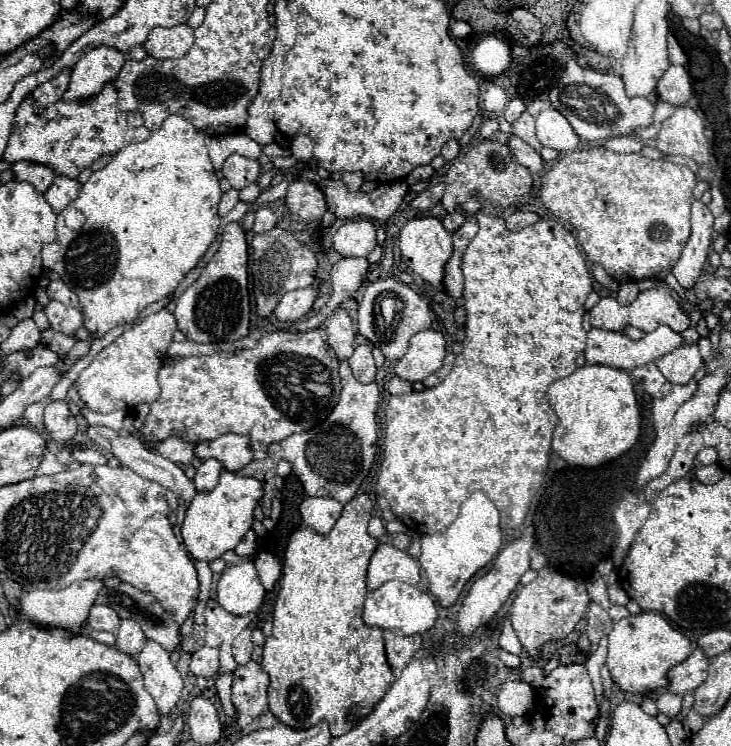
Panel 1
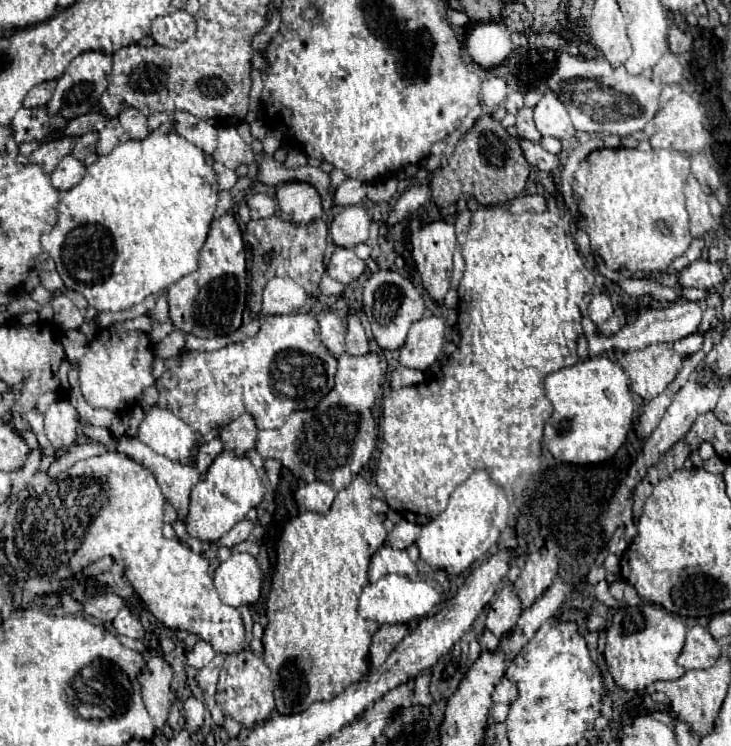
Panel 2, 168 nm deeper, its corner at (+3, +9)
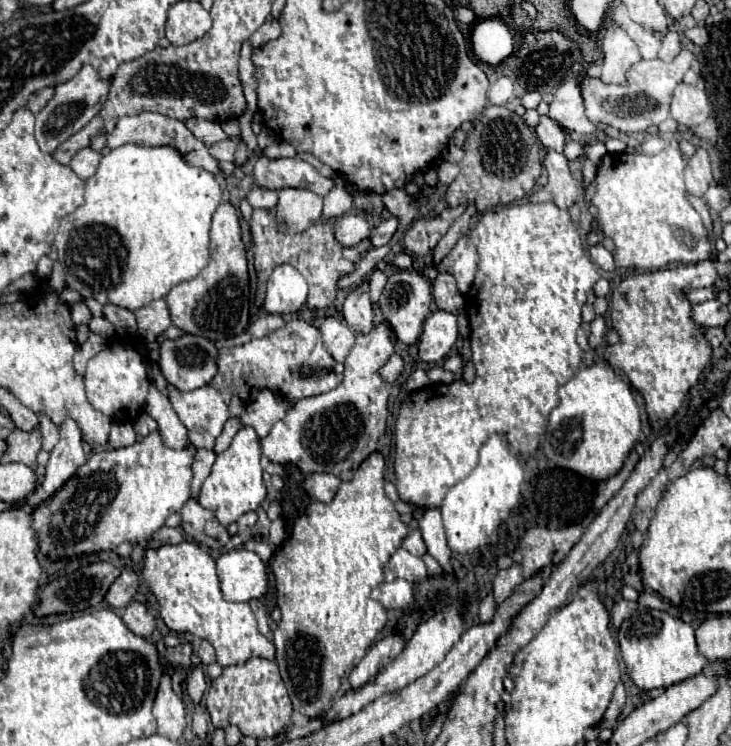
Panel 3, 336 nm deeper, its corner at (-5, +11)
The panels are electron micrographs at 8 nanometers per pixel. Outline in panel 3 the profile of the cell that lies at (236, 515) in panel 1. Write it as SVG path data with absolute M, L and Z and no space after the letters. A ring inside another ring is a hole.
M242 427L234 435L232 445L224 453L216 455L212 473L204 481L198 501L204 509L210 509L214 513L214 517L218 519L220 525L228 527L228 525L236 523L240 515L254 511L266 499L266 485L262 479L260 455L262 453L260 453L258 437L256 437L254 429L250 429L250 427Z

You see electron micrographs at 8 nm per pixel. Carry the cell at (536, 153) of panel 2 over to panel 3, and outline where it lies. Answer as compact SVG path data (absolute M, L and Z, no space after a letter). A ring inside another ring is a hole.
M550 149L546 153L544 165L548 171L548 183L540 191L530 195L532 203L552 201L554 205L558 205L558 209L568 209L570 205L574 205L574 201L578 199L578 185L570 175L568 163L570 161L566 159L566 155L558 151Z

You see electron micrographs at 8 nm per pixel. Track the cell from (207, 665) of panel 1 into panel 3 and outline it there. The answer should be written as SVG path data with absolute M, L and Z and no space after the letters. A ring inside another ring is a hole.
M202 641L202 643L200 643L198 655L200 655L200 661L202 661L202 665L204 665L204 667L216 661L216 653L214 653L214 647L212 647L208 641Z

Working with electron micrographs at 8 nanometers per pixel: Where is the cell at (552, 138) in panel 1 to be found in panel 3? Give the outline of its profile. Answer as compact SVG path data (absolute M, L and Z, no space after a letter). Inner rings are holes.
M566 79L554 93L554 101L550 103L550 111L548 117L552 121L556 121L558 125L562 125L562 129L566 133L580 133L580 135L588 135L594 133L596 129L606 131L610 137L618 137L620 133L616 129L610 129L606 125L592 125L586 115L584 115L584 103L582 103L582 95L578 89L578 79Z

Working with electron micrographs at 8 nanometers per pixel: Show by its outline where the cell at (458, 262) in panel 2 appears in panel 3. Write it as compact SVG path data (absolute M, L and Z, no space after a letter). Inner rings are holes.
M462 235L458 239L458 243L454 245L454 249L450 251L450 255L446 255L442 259L442 263L438 265L438 271L452 273L456 277L460 293L468 293L468 289L474 281L474 275L476 275L476 265L478 265L476 247L470 241L470 237Z

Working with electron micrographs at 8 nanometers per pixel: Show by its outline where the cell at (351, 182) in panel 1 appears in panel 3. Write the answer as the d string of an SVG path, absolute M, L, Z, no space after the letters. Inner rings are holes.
M336 175L334 177L334 187L330 193L324 197L324 217L326 219L336 219L352 209L352 195L346 191L346 181L344 177Z

